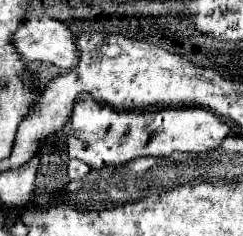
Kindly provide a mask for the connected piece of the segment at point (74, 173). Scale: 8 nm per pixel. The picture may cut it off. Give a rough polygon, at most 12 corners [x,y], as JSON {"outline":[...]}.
{"outline":[[69,160],[71,180],[83,178],[91,168],[81,160]]}

